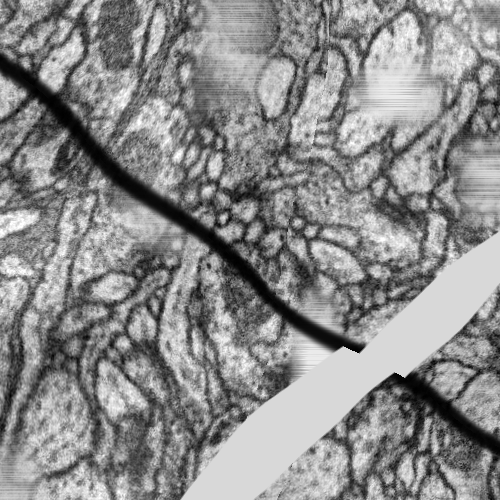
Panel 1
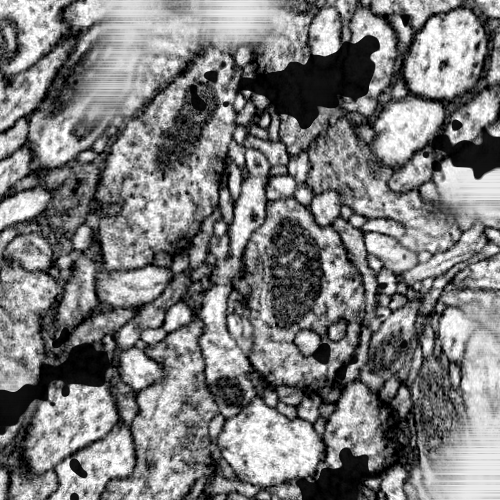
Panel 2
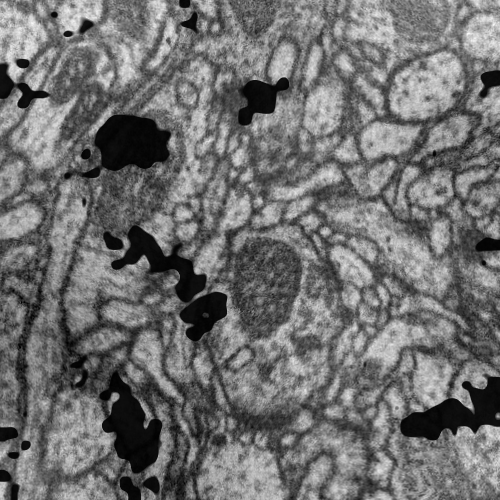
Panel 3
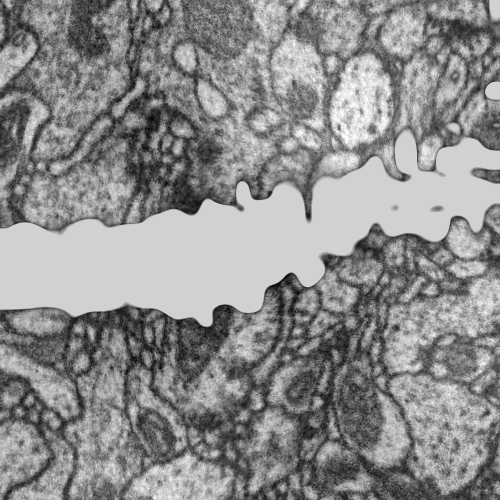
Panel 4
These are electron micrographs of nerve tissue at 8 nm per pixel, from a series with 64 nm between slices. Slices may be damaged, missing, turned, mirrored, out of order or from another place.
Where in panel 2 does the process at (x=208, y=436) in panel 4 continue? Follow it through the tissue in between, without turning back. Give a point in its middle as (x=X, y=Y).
(x=290, y=395)

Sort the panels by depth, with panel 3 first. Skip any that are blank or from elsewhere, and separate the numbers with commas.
3, 1, 2, 4

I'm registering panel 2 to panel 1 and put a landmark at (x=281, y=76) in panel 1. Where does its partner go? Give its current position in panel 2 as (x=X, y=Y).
(x=327, y=24)

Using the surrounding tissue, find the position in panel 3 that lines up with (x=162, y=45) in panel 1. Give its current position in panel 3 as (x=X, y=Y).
(x=178, y=46)

